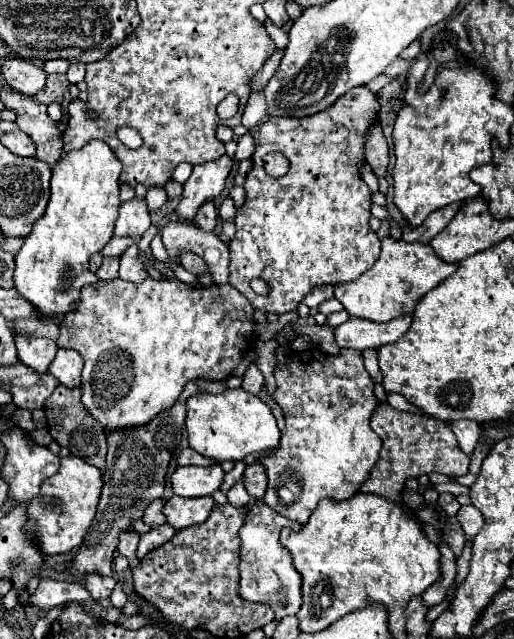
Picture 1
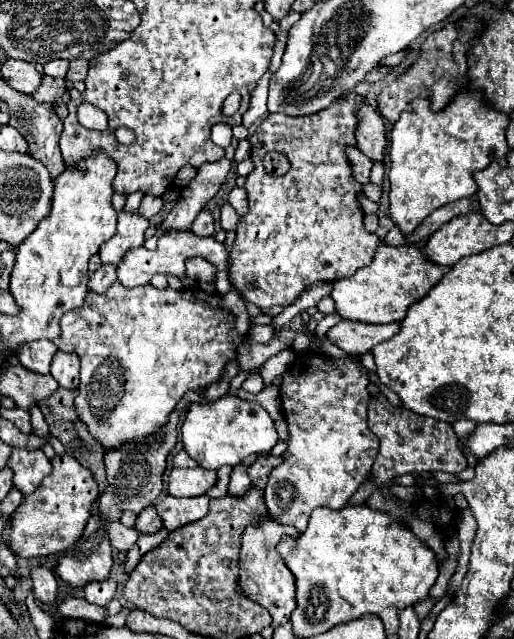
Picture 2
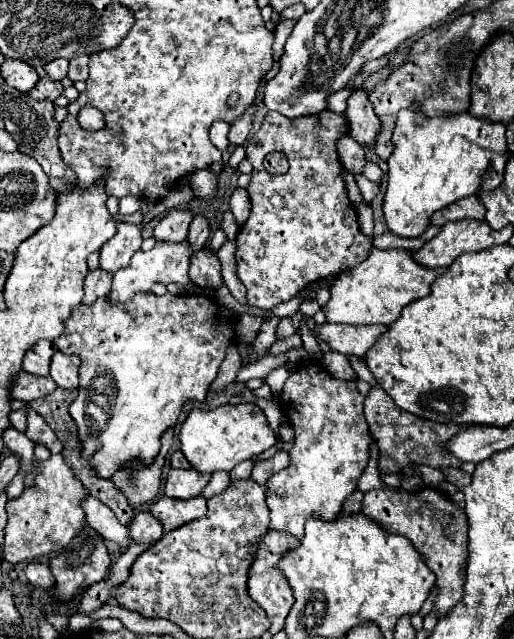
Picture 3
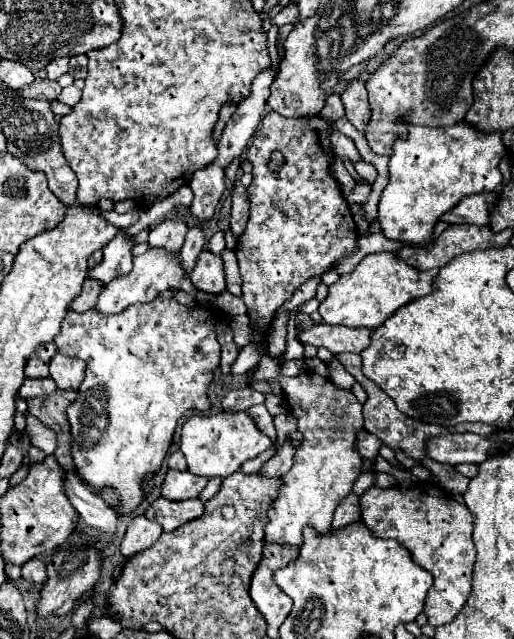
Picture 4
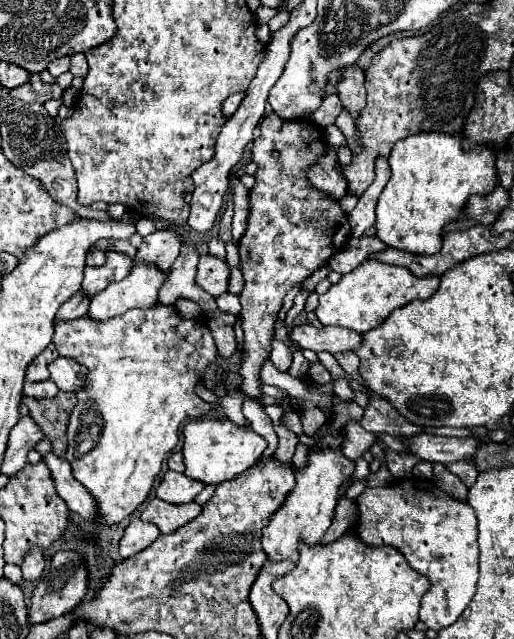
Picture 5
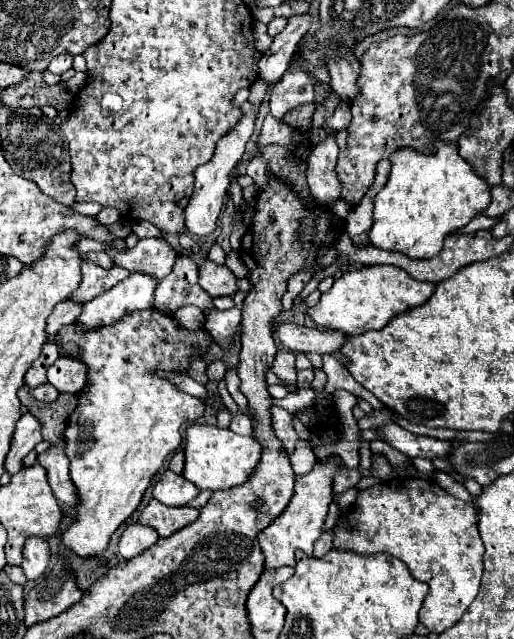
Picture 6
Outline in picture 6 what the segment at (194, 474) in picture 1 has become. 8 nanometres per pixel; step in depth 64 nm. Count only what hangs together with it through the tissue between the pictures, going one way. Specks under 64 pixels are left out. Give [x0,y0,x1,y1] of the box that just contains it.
[152,470,198,506]

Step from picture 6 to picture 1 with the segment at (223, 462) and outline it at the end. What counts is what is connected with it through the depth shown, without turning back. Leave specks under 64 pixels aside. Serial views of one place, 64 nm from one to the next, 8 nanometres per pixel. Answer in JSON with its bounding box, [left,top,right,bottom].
[186,388,280,464]

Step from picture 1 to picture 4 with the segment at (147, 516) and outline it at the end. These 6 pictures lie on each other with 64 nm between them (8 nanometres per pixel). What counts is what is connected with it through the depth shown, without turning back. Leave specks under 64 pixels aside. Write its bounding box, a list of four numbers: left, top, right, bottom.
[120,516,162,556]

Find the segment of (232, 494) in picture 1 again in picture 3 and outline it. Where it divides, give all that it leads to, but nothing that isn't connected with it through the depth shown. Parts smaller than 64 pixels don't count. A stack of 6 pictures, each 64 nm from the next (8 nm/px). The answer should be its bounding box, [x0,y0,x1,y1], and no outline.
[230,460,256,480]

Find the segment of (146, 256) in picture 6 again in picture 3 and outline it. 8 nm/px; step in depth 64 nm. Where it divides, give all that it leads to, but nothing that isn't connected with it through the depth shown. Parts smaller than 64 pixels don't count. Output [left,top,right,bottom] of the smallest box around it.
[154,210,192,242]

